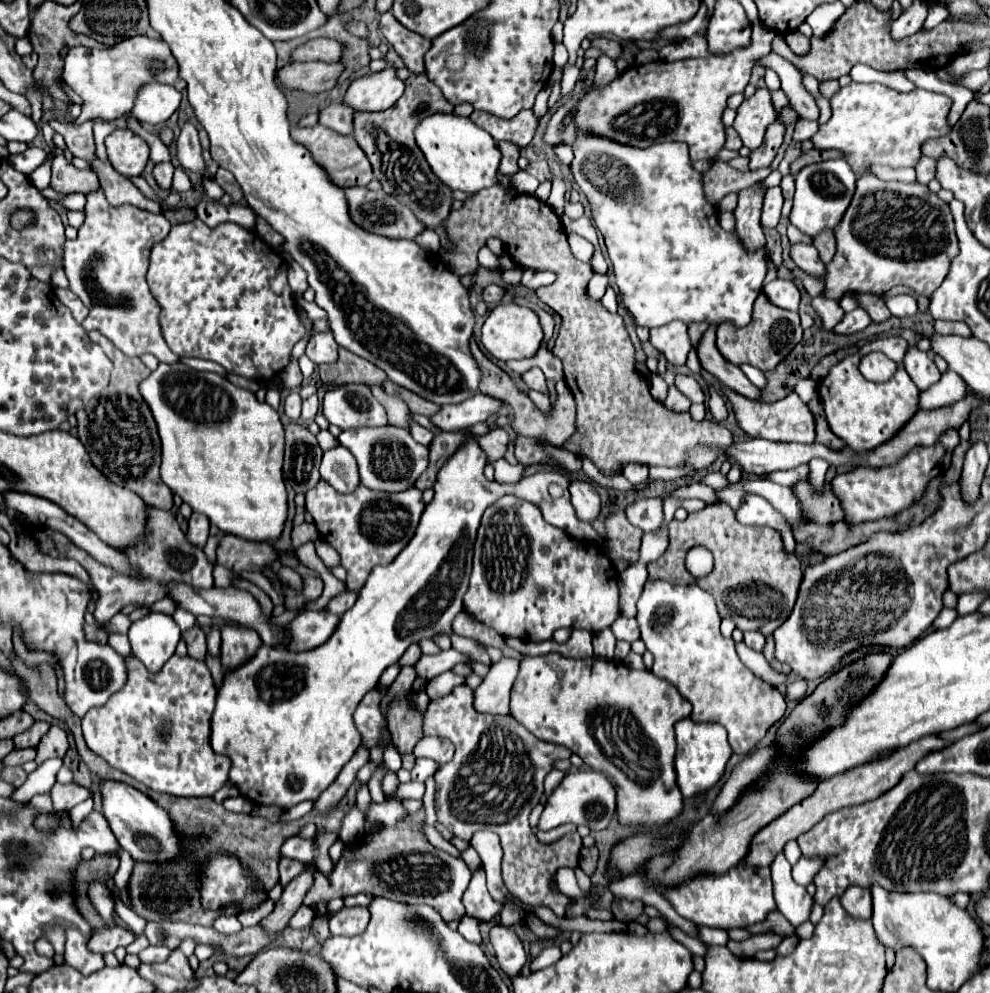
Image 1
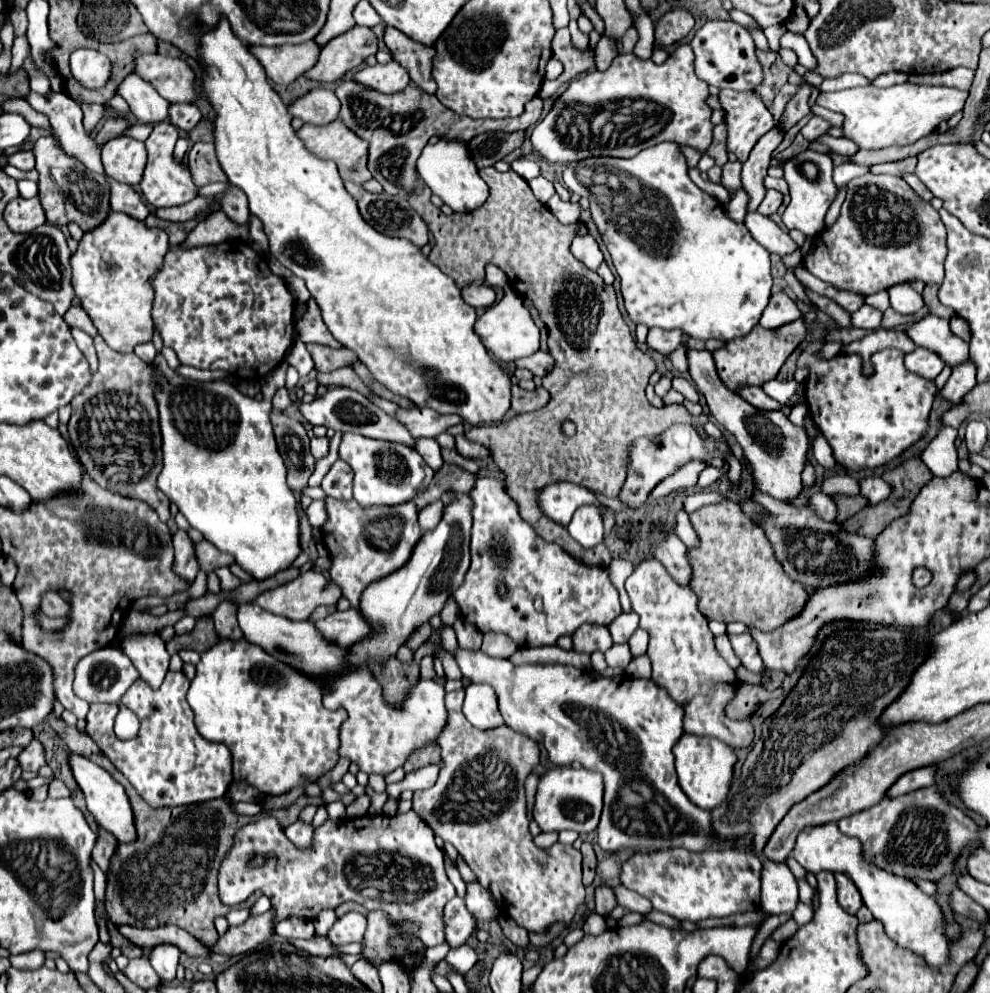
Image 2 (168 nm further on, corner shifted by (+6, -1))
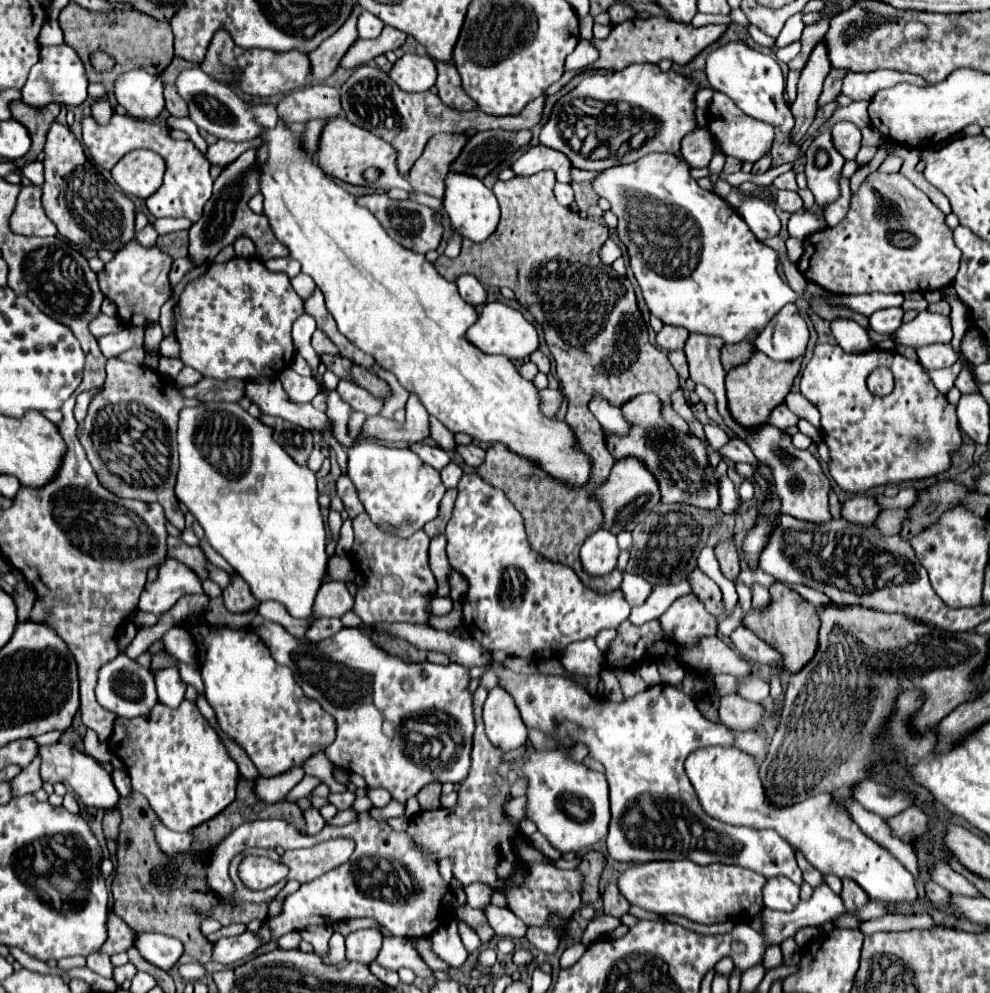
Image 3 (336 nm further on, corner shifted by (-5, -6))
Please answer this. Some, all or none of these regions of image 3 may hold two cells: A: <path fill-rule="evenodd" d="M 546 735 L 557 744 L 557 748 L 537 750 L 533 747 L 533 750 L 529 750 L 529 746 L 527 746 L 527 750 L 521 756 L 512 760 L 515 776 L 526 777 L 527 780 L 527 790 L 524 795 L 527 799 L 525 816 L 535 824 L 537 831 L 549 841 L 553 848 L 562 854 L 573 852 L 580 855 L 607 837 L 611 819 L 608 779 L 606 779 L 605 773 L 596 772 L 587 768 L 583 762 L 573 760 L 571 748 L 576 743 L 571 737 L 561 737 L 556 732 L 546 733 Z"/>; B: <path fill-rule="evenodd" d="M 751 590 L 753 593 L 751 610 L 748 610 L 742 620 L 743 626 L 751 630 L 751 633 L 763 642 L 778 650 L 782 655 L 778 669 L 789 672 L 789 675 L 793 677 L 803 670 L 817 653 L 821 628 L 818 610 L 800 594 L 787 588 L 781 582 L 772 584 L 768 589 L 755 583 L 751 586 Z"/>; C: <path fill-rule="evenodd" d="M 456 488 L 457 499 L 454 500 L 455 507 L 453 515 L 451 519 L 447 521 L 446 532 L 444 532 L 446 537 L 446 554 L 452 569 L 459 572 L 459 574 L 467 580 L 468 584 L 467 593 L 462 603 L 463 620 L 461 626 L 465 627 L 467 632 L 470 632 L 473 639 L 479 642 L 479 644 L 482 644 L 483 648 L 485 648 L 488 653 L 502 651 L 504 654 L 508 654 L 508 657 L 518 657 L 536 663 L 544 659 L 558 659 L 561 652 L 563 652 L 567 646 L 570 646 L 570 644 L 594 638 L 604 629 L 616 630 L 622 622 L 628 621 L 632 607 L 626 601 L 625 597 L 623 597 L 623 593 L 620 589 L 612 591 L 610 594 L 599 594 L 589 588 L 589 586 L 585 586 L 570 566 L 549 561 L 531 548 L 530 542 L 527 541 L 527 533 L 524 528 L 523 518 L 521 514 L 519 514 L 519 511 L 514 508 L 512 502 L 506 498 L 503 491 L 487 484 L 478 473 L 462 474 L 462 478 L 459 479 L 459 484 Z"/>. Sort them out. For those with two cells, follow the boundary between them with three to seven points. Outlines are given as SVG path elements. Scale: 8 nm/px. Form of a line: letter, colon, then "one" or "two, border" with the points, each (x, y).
A: one
B: two, border (768, 589), (770, 594), (768, 605), (764, 609), (751, 609)
C: one

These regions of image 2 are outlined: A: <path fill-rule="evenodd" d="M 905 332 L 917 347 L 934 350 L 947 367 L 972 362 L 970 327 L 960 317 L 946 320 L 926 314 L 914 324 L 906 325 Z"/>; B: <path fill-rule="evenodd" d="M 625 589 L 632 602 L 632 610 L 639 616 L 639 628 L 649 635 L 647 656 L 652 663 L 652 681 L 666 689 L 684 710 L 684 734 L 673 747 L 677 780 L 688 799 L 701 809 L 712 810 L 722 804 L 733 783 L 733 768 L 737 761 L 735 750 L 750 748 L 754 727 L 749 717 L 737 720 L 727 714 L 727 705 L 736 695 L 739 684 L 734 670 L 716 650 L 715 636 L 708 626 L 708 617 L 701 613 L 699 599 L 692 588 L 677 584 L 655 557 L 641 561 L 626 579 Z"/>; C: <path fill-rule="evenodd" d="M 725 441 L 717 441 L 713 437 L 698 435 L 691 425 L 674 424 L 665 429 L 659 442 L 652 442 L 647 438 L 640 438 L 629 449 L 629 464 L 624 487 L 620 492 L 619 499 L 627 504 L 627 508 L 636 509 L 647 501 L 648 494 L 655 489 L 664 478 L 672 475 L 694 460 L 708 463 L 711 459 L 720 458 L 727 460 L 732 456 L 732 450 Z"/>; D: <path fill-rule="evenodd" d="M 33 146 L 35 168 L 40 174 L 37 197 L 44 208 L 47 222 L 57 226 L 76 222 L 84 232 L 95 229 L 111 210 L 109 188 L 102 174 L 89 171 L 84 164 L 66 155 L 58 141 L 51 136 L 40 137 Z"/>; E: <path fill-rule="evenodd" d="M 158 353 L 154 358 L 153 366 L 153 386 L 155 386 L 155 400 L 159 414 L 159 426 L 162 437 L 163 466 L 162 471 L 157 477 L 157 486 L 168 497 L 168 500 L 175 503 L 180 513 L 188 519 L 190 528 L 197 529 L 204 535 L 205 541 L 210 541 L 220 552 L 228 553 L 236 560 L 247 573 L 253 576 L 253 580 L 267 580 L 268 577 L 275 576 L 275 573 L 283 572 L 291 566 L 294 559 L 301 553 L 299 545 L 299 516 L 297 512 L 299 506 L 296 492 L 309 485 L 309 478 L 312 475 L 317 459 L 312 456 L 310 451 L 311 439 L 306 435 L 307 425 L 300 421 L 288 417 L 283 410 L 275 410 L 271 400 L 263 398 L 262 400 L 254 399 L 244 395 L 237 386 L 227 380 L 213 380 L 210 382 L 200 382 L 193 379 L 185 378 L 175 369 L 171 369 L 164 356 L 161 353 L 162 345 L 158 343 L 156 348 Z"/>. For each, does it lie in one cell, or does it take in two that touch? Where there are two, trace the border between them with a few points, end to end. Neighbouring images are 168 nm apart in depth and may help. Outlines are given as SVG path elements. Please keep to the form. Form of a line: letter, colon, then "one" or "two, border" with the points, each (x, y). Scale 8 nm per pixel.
A: two, border (949, 320), (949, 328), (969, 343)
B: two, border (684, 732), (717, 737), (734, 750)
C: one
D: one
E: two, border (273, 408), (269, 418), (277, 451), (285, 464), (286, 484), (295, 492)

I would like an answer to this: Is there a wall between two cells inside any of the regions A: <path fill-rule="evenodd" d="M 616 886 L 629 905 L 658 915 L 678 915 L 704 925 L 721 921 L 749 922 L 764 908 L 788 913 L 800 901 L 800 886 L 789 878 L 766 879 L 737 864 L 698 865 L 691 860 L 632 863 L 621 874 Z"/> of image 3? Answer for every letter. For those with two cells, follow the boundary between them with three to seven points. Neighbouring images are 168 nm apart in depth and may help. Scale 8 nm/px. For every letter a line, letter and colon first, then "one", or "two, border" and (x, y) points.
A: two, border (767, 879), (761, 889), (764, 907)

